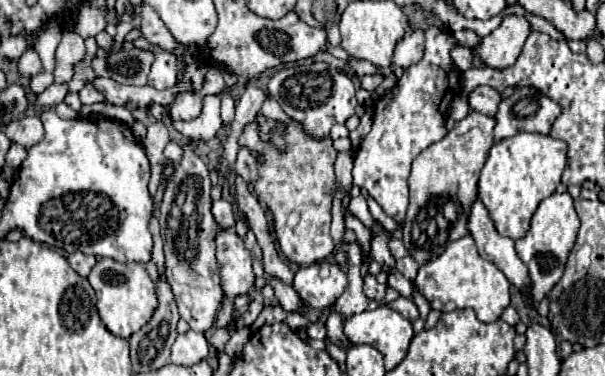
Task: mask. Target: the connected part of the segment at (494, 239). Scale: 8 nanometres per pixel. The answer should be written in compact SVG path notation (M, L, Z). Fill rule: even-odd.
M476 199L470 207L470 215L468 215L468 231L476 241L478 253L492 261L506 277L510 283L514 283L524 297L524 303L530 305L528 301L528 269L522 263L522 259L516 255L514 251L514 241L510 237L502 237L496 229L494 223L488 215L488 209L482 205L480 199Z

